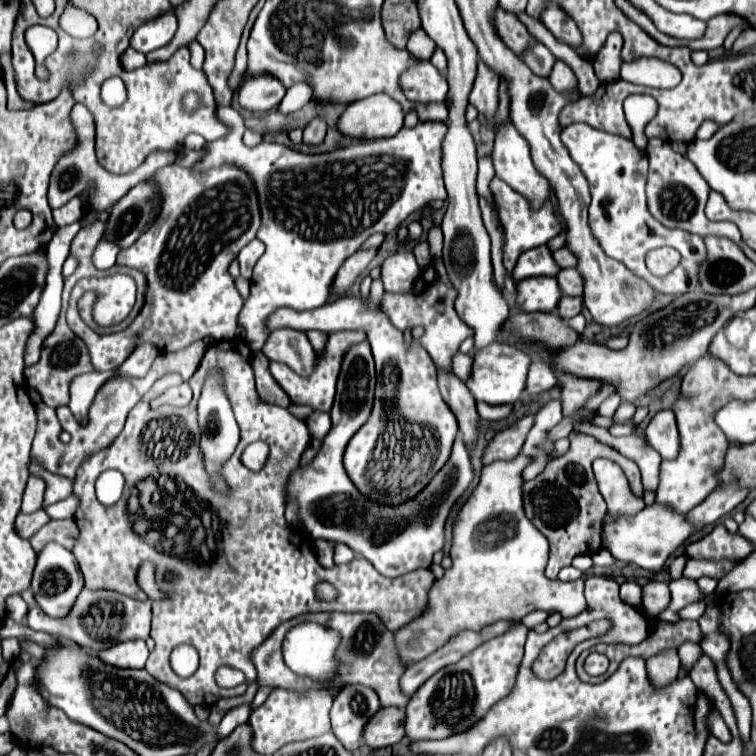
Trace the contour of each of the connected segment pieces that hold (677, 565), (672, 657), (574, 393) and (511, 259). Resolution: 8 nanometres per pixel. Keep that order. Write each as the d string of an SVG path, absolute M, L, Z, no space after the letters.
M681 554L681 556L677 556L677 558L671 562L671 566L669 566L669 572L671 572L671 578L673 578L673 580L683 576L683 568L685 568L687 560L689 560L689 556L687 556L687 554Z
M674 649L665 650L658 655L647 660L647 672L651 676L652 684L665 686L677 678L680 670L680 659L678 651Z
M557 372L557 376L559 376L559 384L563 386L561 406L563 406L563 414L565 416L571 416L581 406L585 406L589 396L593 392L597 392L597 388L601 386L599 380L583 380L583 378L575 378L575 376L563 374L563 372Z
M493 178L491 180L491 194L493 194L493 202L497 204L497 212L499 212L499 220L503 226L503 264L507 270L513 270L513 266L517 264L521 252L547 244L551 238L555 238L561 230L563 230L563 222L561 218L555 214L555 208L551 204L551 200L545 200L541 208L533 208L531 202L521 196L519 192L515 192L509 184L505 184L501 178Z

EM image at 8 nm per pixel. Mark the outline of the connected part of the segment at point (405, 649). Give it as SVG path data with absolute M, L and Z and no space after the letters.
M519 454L513 460L493 462L483 468L481 482L461 508L453 528L453 548L451 548L453 566L445 570L445 576L441 580L435 580L429 592L427 610L397 632L397 648L405 662L419 662L421 658L441 648L459 630L479 630L497 620L523 618L533 610L557 610L561 612L563 618L573 618L585 610L583 580L559 582L559 580L549 580L543 574L549 560L549 542L523 512L521 488L525 480L521 472L525 464L527 464L525 456Z

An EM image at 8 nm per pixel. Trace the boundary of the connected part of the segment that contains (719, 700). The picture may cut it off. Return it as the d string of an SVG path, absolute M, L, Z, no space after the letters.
M701 654L701 658L699 658L699 660L693 664L693 668L691 668L691 678L693 678L695 686L713 700L715 708L719 710L719 714L721 714L723 720L727 722L727 726L729 726L729 730L731 730L731 736L737 736L737 744L741 744L741 736L739 736L739 730L737 730L733 706L731 706L725 690L721 688L715 672L717 672L717 668L715 668L713 660L711 660L707 654Z

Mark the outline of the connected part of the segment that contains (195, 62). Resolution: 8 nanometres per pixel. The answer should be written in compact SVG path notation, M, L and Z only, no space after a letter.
M196 40L192 41L188 48L191 54L191 65L196 69L202 69L205 58L204 49Z

